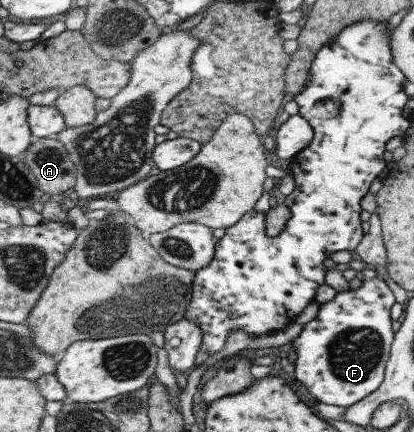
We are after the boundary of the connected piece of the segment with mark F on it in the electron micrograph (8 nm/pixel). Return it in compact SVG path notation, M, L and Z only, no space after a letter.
M376 275L363 280L357 289L337 292L330 301L318 304L315 317L303 324L297 337L290 341L297 356L294 375L319 403L349 407L380 386L394 336L389 318L389 308L393 303L391 290Z

